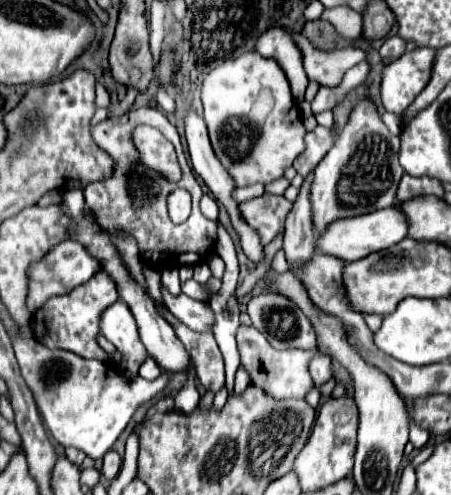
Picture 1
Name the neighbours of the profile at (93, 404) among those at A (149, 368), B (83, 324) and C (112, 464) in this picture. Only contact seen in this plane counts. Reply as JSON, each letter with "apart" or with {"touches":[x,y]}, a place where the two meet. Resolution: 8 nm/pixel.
{"A":{"touches":[148,379]},"B":{"touches":[69,351]},"C":{"touches":[104,455]}}

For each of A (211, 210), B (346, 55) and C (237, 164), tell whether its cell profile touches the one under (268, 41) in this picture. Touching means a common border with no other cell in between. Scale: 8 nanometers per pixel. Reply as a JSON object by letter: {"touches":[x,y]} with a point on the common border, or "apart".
{"A":"apart","B":{"touches":[302,54]},"C":{"touches":[282,71]}}

